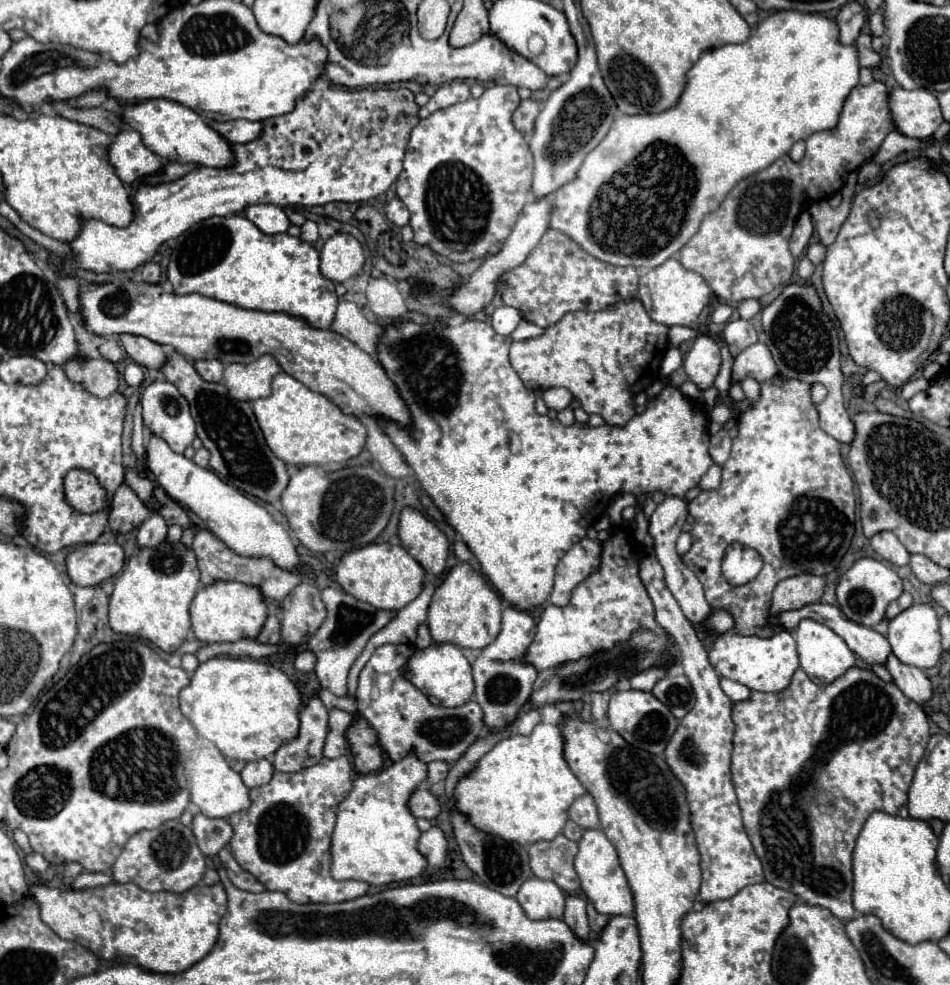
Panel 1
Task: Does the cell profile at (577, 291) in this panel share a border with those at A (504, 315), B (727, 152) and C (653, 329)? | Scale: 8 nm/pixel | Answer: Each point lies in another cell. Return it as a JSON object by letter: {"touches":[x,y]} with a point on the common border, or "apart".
{"A":{"touches":[512,307]},"B":{"touches":[588,251]},"C":{"touches":[589,311]}}

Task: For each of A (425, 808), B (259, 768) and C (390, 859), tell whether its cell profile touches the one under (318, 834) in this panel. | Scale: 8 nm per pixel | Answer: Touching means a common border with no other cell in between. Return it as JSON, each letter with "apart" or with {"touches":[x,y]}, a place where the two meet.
{"A":"apart","B":{"touches":[264,784]},"C":{"touches":[330,844]}}

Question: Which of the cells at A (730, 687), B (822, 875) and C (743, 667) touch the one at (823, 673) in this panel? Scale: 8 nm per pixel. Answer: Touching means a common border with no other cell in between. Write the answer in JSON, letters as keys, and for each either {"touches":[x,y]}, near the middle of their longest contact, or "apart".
{"A":"apart","B":{"touches":[824,682]},"C":{"touches":[796,647]}}

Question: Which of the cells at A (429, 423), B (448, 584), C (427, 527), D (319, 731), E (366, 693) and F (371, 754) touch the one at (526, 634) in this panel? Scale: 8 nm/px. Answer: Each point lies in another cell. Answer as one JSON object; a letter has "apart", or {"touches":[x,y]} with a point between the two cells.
{"A":{"touches":[519,607]},"B":{"touches":[498,632]},"C":"apart","D":"apart","E":{"touches":[483,713]},"F":"apart"}

